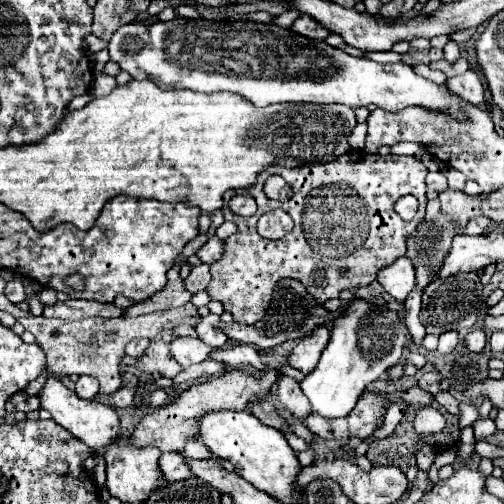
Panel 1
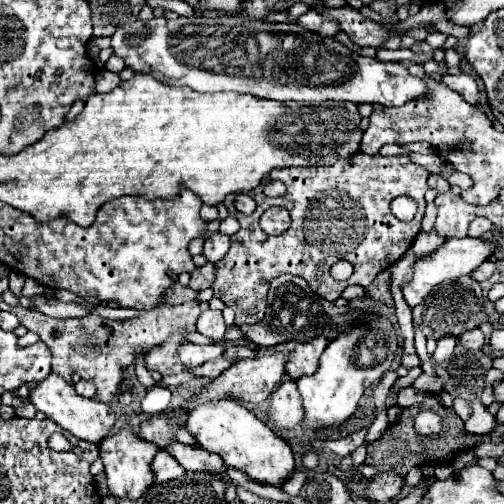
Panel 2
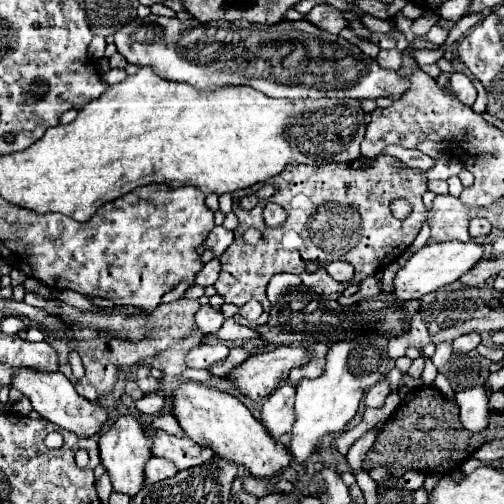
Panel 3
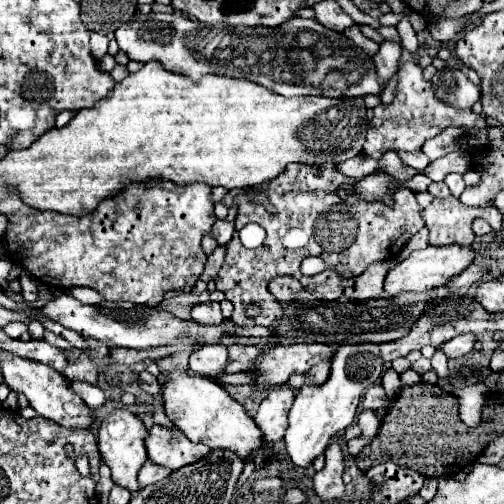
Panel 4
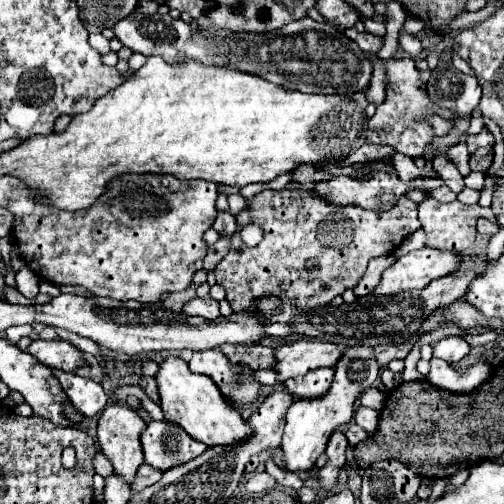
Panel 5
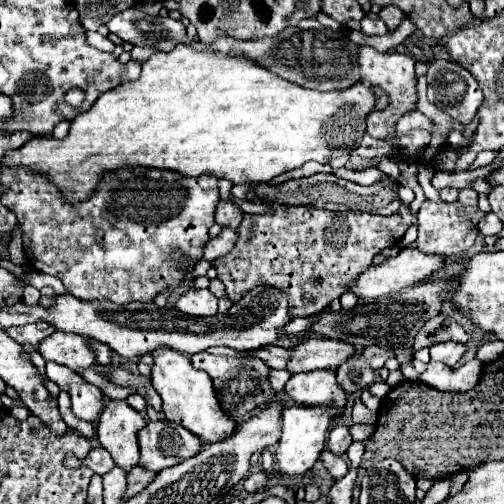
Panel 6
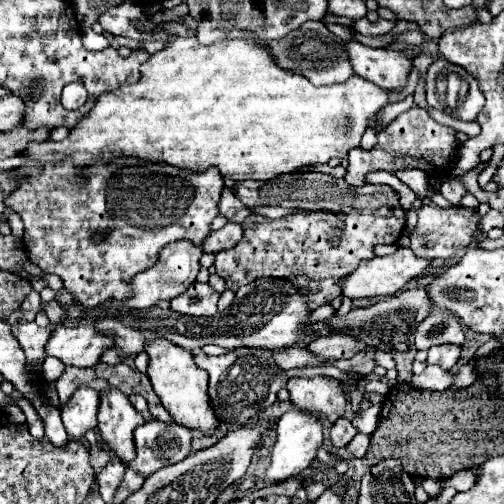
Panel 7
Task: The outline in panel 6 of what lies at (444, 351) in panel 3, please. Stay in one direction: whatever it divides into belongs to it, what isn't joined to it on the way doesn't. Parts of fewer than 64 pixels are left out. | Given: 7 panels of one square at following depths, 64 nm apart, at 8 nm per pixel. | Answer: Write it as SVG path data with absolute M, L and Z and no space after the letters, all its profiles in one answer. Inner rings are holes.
M477 358L472 359L459 368L448 368L436 360L428 362L428 370L420 374L420 380L436 390L448 392L468 392L481 379L484 363Z

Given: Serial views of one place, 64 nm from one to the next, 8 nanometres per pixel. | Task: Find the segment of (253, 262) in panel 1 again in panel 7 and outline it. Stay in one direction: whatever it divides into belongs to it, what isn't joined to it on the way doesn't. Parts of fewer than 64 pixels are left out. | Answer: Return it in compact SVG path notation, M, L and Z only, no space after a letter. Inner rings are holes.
M298 212L280 220L264 216L248 216L258 220L244 222L242 240L224 252L216 254L216 274L226 280L228 290L236 292L240 286L258 278L300 280L296 284L304 294L310 294L308 308L316 310L332 302L340 294L340 280L356 270L356 264L374 256L376 244L394 244L406 226L406 218L380 218L374 214L330 214L330 212ZM300 218L300 220L298 220ZM302 282L310 286L302 286Z

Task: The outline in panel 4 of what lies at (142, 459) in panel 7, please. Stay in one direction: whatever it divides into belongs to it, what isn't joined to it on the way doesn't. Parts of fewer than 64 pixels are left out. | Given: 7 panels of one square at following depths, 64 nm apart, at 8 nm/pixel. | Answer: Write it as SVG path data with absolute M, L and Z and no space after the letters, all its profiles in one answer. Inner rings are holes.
M152 426L146 438L146 450L148 458L160 466L166 466L170 470L178 470L182 466L188 466L192 462L202 460L212 450L204 444L190 442L182 430L178 428L164 428L164 426Z

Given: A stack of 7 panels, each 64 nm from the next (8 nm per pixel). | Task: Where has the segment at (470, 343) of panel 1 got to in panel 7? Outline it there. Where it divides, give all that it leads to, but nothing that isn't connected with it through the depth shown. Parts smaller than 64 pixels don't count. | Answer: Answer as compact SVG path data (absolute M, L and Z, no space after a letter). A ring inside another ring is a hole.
M442 344L428 350L428 364L440 364L444 370L452 370L460 358L460 346Z

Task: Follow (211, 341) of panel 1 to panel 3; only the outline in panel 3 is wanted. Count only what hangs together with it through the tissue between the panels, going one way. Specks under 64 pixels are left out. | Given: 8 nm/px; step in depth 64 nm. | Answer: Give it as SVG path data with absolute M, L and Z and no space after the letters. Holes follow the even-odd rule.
M208 304L196 312L196 326L202 334L216 334L222 328L222 324L224 324L224 316L220 308Z

